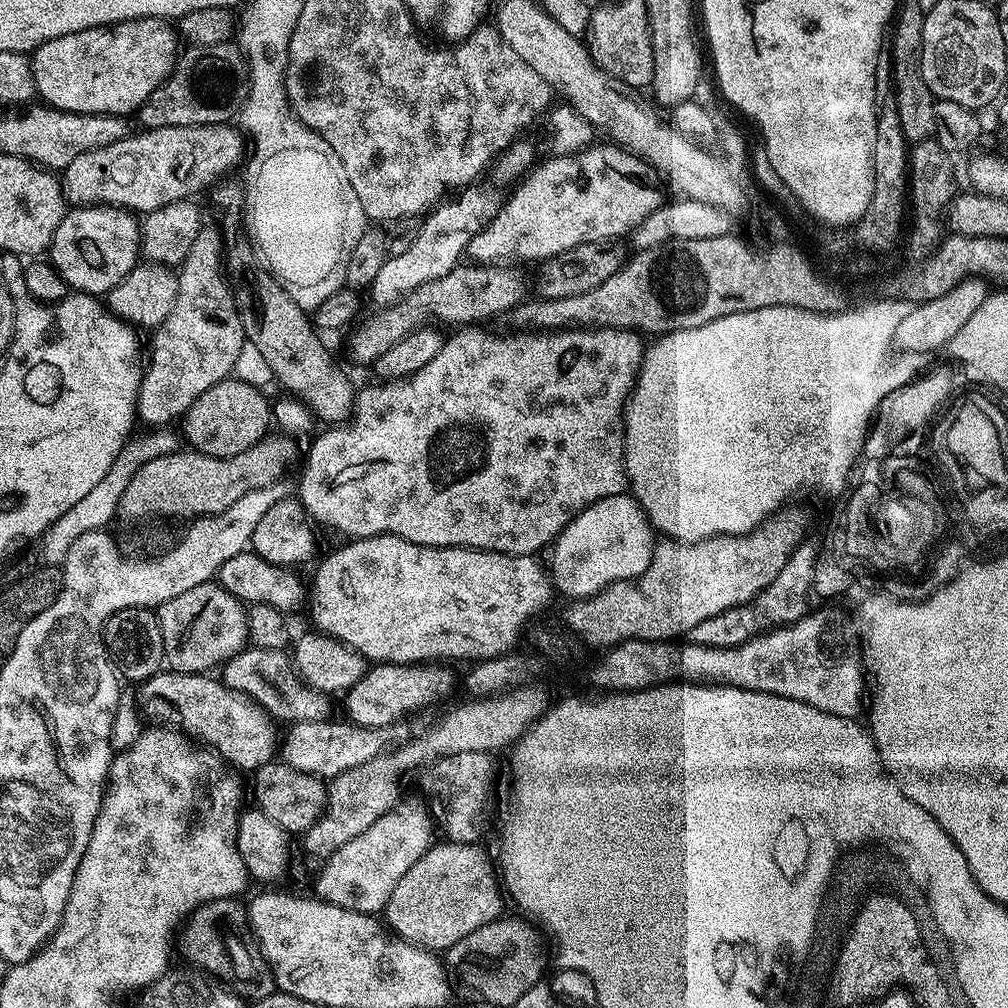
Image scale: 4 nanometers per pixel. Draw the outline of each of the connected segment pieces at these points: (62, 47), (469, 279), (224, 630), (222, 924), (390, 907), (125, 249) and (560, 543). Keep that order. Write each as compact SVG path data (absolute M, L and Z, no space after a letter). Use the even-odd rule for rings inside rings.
M151 16L150 18L138 18L137 20L127 20L121 24L110 24L102 28L91 28L90 30L78 30L74 34L62 34L62 38L50 38L50 42L46 42L42 46L38 46L36 51L31 53L32 73L34 74L34 82L36 83L36 96L39 97L47 107L57 108L59 112L85 112L86 114L110 114L111 116L127 117L128 112L135 113L150 98L150 94L154 94L154 90L158 90L161 84L172 74L172 69L176 67L178 59L178 47L176 48L176 38L178 32L175 27L172 28L167 19L159 16Z
M468 262L450 270L450 274L442 278L420 284L413 292L381 307L381 312L374 313L369 320L361 319L351 329L352 337L348 340L349 358L356 364L375 365L379 356L386 354L386 350L390 350L402 338L410 335L421 322L427 321L424 320L427 316L441 320L436 321L441 325L472 326L477 322L488 322L484 320L498 315L499 312L508 312L512 307L515 309L525 299L524 280L512 268L515 267Z
M209 582L161 604L158 619L167 667L173 672L208 674L225 665L249 643L246 608L218 582Z
M236 898L227 900L214 900L197 908L187 920L184 921L178 932L178 952L185 956L189 965L195 966L199 971L223 982L237 996L251 1002L266 998L270 993L277 991L272 972L268 968L263 956L260 955L260 946L252 929L248 926L248 909Z
M469 841L440 842L398 880L384 909L385 923L395 935L435 952L447 951L479 926L499 919L505 900L494 862L482 845Z
M96 203L73 207L65 211L62 222L58 222L58 230L54 230L50 263L56 267L58 274L62 274L69 289L76 291L77 288L77 293L103 297L111 288L118 286L141 259L140 226L141 221L129 209L115 204Z
M611 496L583 508L551 545L550 576L557 593L568 598L595 596L607 584L619 580L634 580L650 566L652 552L657 546L654 529L648 515L635 496ZM572 576L576 580L572 580Z

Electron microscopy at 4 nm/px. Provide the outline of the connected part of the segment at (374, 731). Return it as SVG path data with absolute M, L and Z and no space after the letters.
M333 719L310 723L293 723L285 740L283 737L280 754L292 768L310 773L312 776L331 778L354 766L366 763L379 755L381 729L358 726L348 720L334 722Z

